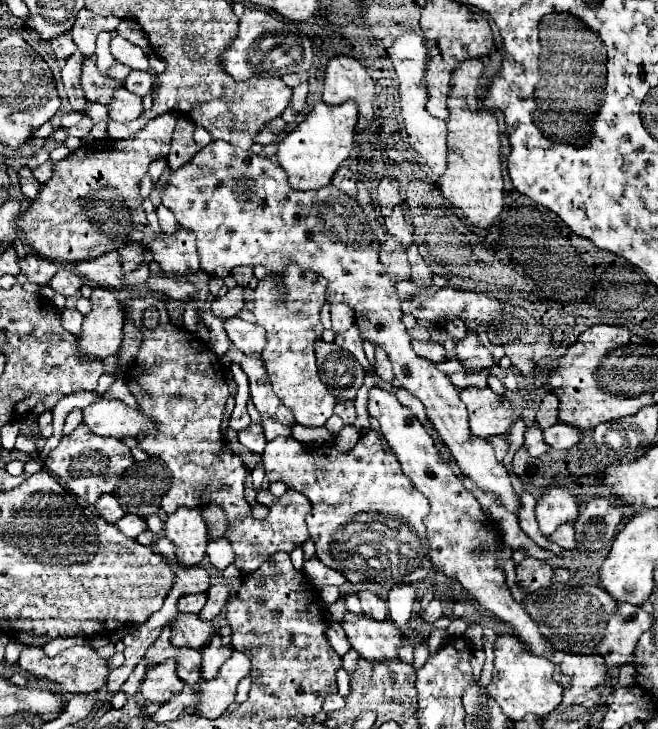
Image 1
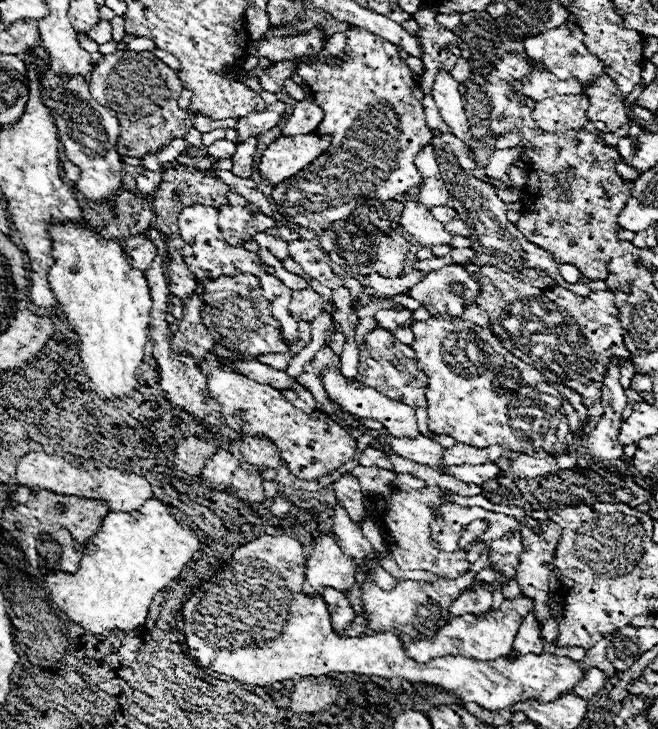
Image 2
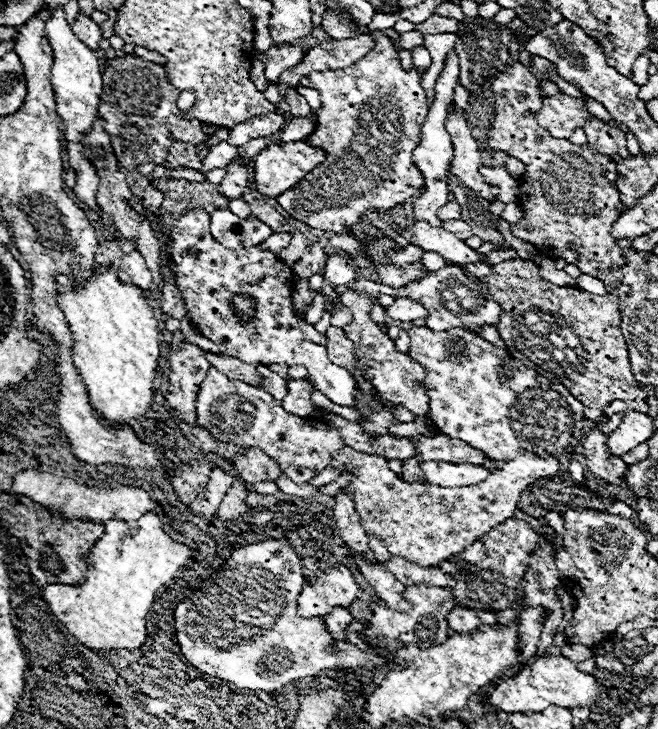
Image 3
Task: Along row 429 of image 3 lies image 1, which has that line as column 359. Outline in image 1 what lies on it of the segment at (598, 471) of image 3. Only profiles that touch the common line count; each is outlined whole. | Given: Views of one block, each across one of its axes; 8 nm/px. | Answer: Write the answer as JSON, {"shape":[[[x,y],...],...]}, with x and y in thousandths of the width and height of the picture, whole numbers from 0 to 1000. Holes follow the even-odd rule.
{"shape":[[[544,812],[544,820],[550,826],[550,837],[556,845],[562,845],[565,850],[587,850],[590,848],[590,834],[587,826],[581,820],[574,820],[568,812]]]}

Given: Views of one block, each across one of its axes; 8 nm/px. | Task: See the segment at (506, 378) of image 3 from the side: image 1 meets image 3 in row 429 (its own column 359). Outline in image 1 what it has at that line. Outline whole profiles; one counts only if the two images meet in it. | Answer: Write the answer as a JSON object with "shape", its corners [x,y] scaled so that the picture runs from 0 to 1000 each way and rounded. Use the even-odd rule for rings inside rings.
{"shape":[[[559,590],[547,598],[541,612],[532,620],[514,620],[508,609],[489,609],[474,612],[438,601],[419,601],[404,609],[404,617],[398,623],[404,656],[410,661],[429,658],[438,669],[462,678],[471,691],[474,702],[468,708],[468,727],[471,738],[480,746],[480,765],[502,776],[505,782],[514,782],[529,793],[529,798],[568,798],[581,807],[599,807],[614,801],[632,801],[650,790],[657,782],[653,765],[647,765],[647,754],[641,752],[641,730],[647,730],[644,708],[653,702],[653,691],[641,675],[623,664],[623,656],[611,647],[602,626],[596,617],[584,615],[584,598],[578,590]],[[611,716],[620,719],[629,730],[635,730],[632,746],[614,746],[611,743]]]}

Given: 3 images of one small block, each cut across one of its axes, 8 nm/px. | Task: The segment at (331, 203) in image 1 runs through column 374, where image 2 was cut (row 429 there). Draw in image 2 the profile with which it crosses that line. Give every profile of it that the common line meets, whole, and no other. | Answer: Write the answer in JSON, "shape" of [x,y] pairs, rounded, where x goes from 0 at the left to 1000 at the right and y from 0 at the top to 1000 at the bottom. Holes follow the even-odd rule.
{"shape":[[[328,505],[316,516],[316,543],[337,557],[337,576],[362,595],[401,595],[404,601],[413,601],[426,617],[429,634],[456,658],[486,656],[538,628],[541,601],[535,595],[529,595],[497,568],[485,564],[479,564],[479,569],[462,568],[444,557],[426,535],[407,527],[395,527],[377,521],[374,516]]]}

